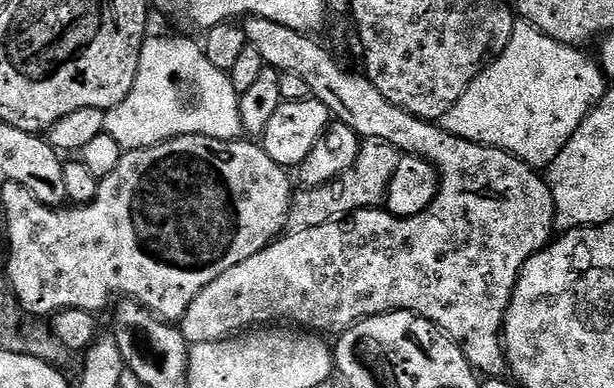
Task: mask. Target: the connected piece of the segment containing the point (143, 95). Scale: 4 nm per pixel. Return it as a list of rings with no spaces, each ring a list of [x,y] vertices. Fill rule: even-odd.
[[[147,36],[140,51],[140,67],[136,71],[136,83],[132,83],[132,91],[116,107],[106,110],[106,133],[120,143],[123,151],[147,149],[159,145],[161,141],[170,141],[174,137],[211,137],[236,141],[243,136],[240,119],[240,94],[232,87],[229,73],[220,71],[208,63],[208,55],[204,55],[201,44],[196,40],[189,41],[189,36],[154,37]]]

